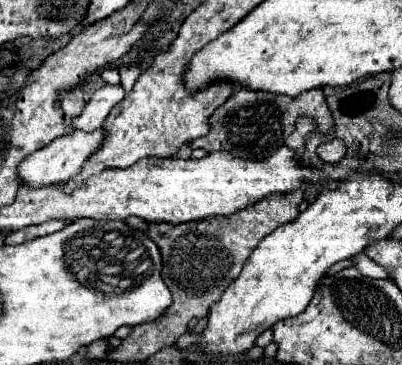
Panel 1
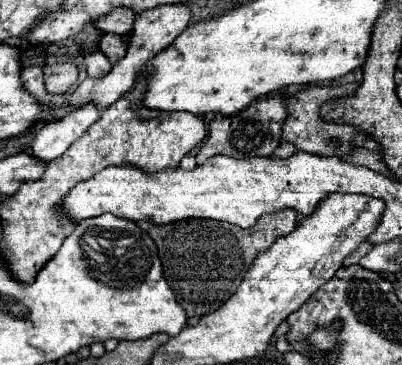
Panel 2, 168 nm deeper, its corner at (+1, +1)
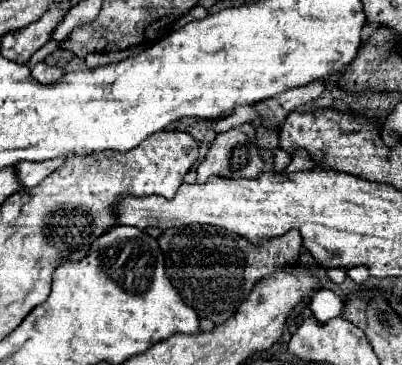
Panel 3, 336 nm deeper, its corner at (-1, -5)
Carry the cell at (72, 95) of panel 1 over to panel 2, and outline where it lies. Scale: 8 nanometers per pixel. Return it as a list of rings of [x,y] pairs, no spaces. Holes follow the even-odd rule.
[[[52,64],[44,68],[44,84],[50,94],[68,94],[78,82],[78,68],[74,64]]]

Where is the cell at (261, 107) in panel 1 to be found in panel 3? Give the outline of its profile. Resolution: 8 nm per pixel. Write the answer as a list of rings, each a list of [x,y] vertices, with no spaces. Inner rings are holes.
[[[242,124],[214,138],[206,158],[196,168],[198,182],[204,184],[212,176],[220,178],[256,178],[262,172],[260,150],[256,148],[254,128]]]

